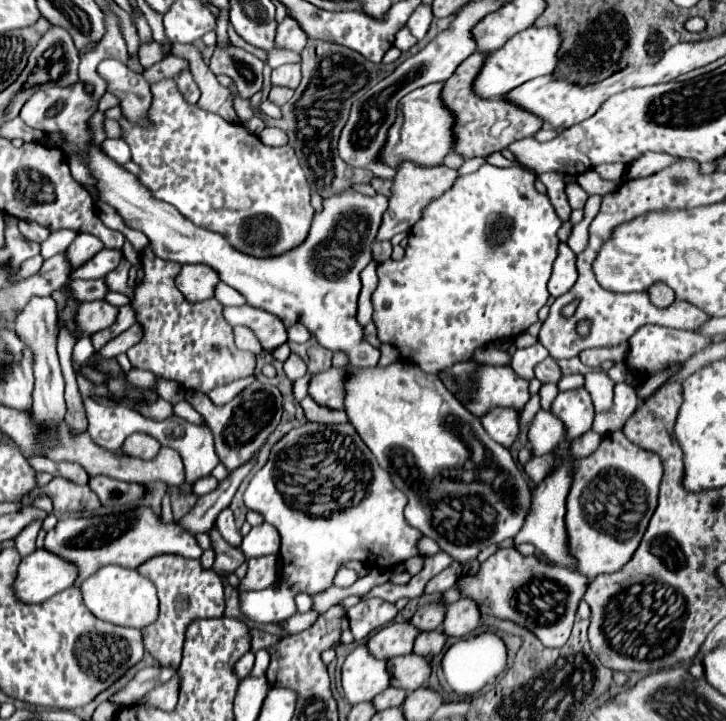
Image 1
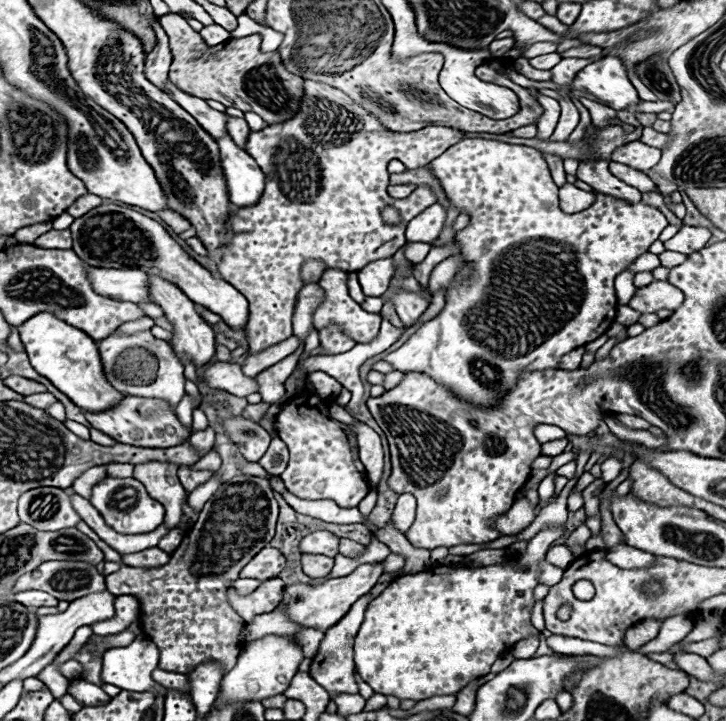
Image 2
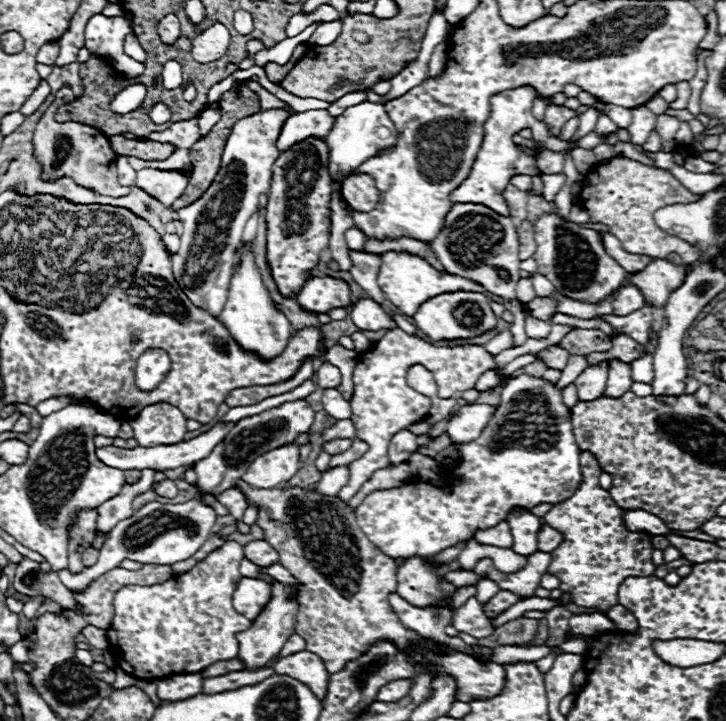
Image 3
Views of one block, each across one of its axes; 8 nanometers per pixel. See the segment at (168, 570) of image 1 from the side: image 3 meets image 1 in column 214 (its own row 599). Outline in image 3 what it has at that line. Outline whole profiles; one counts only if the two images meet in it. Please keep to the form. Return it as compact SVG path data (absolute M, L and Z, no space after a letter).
M588 452L580 454L580 466L584 482L580 490L568 502L558 502L544 514L544 524L560 530L564 542L552 552L548 572L560 578L560 590L572 594L572 602L586 608L598 608L606 612L618 604L618 586L628 576L650 576L654 564L650 560L652 544L646 532L628 532L622 524L622 510L610 498L608 490L602 490L598 478L602 474L596 458Z

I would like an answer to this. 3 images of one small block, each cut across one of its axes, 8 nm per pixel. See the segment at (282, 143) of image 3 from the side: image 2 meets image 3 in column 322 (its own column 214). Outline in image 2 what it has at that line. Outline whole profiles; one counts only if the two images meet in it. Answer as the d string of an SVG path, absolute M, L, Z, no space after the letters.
M170 80L166 82L166 88L168 88L168 94L172 96L172 100L176 104L180 104L184 110L188 110L188 114L192 114L192 118L196 118L196 122L200 122L200 126L204 126L204 130L208 130L208 134L212 134L212 138L220 138L226 134L226 114L224 112L210 108L202 98L184 94Z

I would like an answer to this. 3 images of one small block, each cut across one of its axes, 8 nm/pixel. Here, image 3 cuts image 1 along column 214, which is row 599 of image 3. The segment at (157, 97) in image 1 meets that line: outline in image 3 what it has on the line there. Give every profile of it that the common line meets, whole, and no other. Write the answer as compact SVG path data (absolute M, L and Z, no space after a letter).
M226 540L220 548L212 550L204 560L200 560L194 568L184 574L176 574L170 580L154 586L124 586L114 596L114 618L108 628L108 648L118 668L136 678L166 678L172 674L192 674L200 672L206 666L218 660L232 660L238 654L236 634L244 632L252 626L248 618L238 614L232 606L232 594L236 590L236 582L240 582L240 562L244 558L244 548Z

